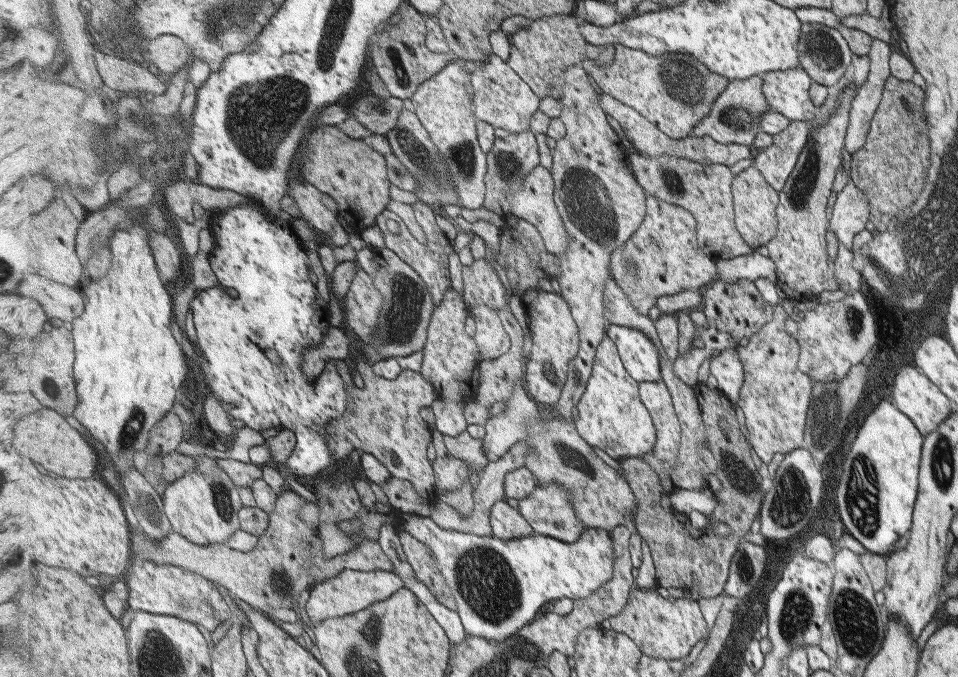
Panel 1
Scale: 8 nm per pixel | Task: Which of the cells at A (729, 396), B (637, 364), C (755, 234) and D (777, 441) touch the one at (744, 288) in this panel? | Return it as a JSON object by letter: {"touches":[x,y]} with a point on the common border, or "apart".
{"A":{"touches":[726,347]},"B":"apart","C":"apart","D":{"touches":[757,330]}}

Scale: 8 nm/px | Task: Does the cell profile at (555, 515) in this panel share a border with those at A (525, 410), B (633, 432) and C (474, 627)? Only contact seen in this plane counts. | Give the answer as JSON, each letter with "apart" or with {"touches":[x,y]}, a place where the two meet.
{"A":{"touches":[569,499]},"B":"apart","C":{"touches":[560,539]}}

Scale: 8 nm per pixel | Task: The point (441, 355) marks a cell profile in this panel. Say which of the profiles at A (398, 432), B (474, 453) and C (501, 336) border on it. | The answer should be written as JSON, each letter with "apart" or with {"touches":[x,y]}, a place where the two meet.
{"A":{"touches":[432,385]},"B":{"touches":[457,435]},"C":{"touches":[479,346]}}

